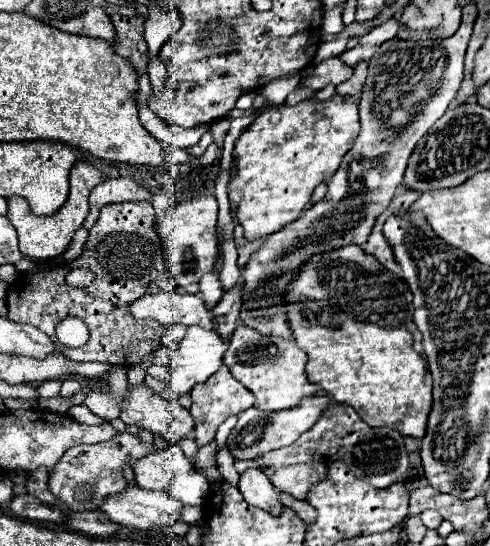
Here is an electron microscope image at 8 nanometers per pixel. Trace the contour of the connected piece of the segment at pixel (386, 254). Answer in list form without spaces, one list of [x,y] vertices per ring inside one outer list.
[[[377,222],[375,228],[373,228],[373,232],[371,232],[371,236],[369,236],[369,240],[363,244],[363,250],[365,250],[365,254],[375,256],[381,262],[383,268],[387,268],[389,272],[397,274],[399,272],[399,264],[395,262],[393,250],[391,250],[389,242],[385,240],[381,228],[383,228],[383,222]]]

